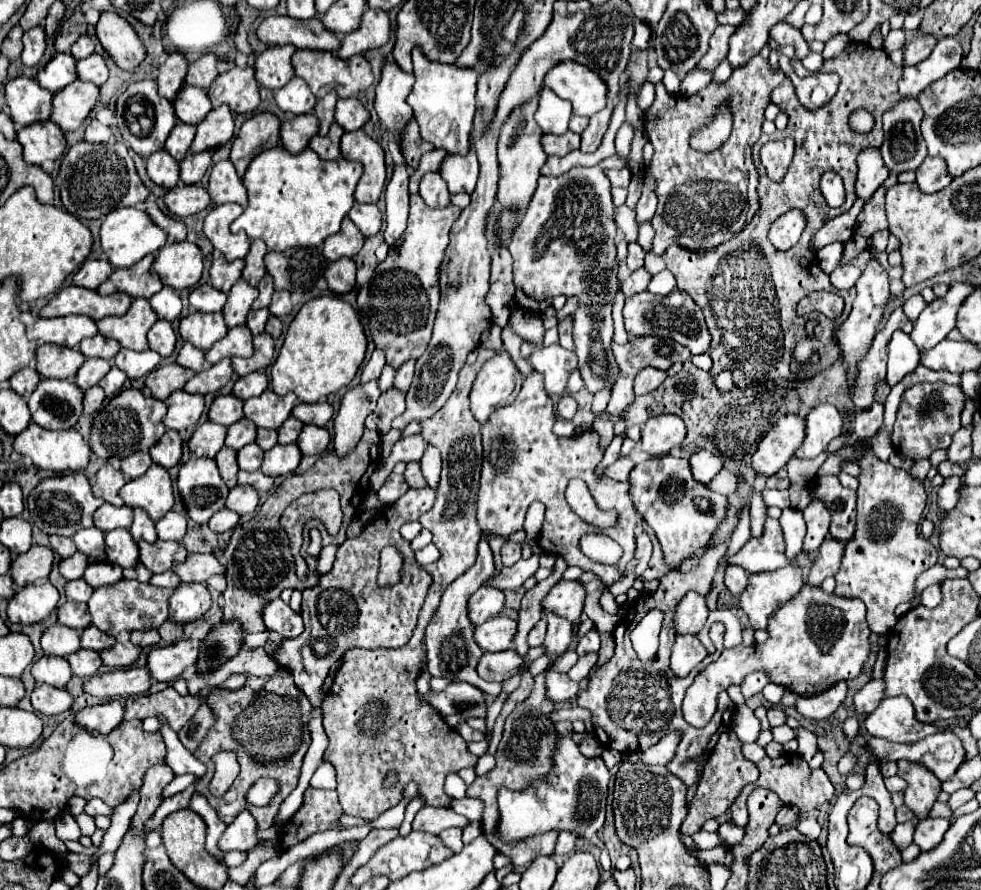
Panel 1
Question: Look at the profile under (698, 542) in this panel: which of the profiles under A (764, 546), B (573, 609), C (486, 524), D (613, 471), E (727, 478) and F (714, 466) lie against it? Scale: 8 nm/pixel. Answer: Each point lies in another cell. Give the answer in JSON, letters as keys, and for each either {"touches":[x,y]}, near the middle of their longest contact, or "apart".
{"A":"apart","B":"apart","C":{"touches":[631,500]},"D":{"touches":[630,472]},"E":{"touches":[716,491]},"F":{"touches":[692,473]}}

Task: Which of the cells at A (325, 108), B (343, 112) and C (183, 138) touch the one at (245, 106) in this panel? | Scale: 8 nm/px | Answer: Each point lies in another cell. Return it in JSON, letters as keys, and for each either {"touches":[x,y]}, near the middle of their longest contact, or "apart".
{"A":"apart","B":"apart","C":"apart"}

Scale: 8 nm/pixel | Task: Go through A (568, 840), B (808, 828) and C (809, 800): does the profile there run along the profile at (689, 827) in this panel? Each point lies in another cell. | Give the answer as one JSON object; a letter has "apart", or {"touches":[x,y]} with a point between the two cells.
{"A":"apart","B":"apart","C":{"touches":[758,772]}}

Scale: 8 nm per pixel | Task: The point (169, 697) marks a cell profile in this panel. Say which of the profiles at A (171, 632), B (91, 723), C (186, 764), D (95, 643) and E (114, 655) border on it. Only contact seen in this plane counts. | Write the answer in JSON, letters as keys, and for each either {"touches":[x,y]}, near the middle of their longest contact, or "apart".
{"A":"apart","B":{"touches":[123,710]},"C":{"touches":[167,722]},"D":"apart","E":"apart"}

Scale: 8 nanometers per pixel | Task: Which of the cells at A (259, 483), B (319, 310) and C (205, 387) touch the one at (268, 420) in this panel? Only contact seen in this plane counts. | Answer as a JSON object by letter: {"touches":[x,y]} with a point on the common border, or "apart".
{"A":"apart","B":{"touches":[284,394]},"C":"apart"}

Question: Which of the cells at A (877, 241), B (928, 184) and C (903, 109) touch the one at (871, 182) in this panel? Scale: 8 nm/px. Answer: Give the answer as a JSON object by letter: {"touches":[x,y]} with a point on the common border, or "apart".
{"A":"apart","B":"apart","C":{"touches":[883,160]}}

